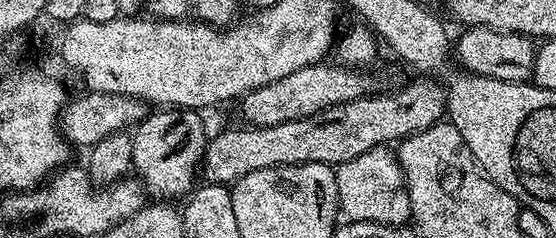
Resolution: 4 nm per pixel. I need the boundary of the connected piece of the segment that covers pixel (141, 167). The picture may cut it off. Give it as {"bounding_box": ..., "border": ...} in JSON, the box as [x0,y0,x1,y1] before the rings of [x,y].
{"bounding_box":[132,108,206,199],"border":[[[160,108],[149,113],[135,127],[132,134],[132,170],[149,199],[183,199],[193,189],[206,145],[204,122],[200,117],[195,110]]]}

